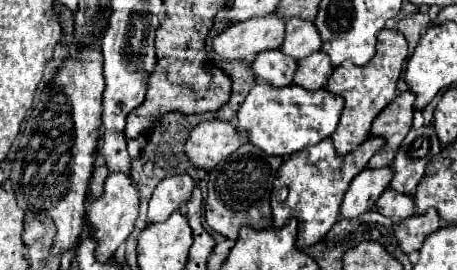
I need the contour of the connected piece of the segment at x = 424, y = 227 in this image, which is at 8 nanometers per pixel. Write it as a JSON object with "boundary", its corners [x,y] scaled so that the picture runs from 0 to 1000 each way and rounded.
{"boundary":[[[939,774],[926,796],[904,796],[891,811],[877,811],[864,826],[864,870],[873,885],[873,907],[886,937],[917,930],[930,878],[943,856],[956,856],[965,841],[961,789],[952,774]]]}

